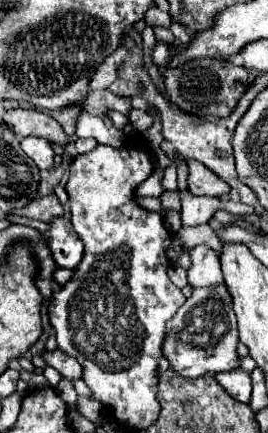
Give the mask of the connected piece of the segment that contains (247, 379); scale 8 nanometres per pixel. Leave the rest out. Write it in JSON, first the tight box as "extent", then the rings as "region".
{"extent":[216,371,252,403],"region":[[[226,371],[226,373],[216,373],[216,381],[226,389],[228,395],[242,403],[250,403],[250,393],[252,393],[252,377],[250,373],[244,371]]]}

